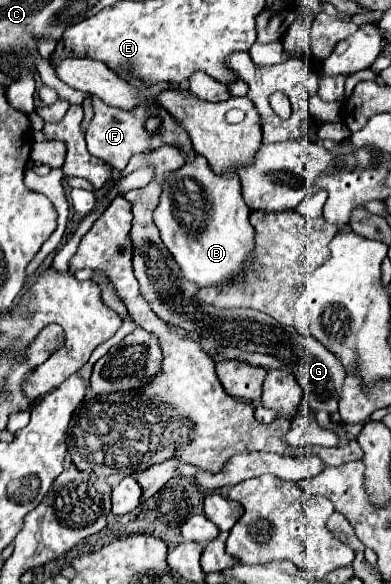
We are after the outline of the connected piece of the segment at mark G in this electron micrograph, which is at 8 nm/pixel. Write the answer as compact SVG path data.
M152 181L142 189L128 191L124 197L132 203L132 231L130 241L134 247L132 253L132 265L134 275L140 283L140 295L146 299L146 303L152 307L152 311L166 323L180 325L190 333L198 333L202 337L212 337L224 347L238 347L240 351L254 351L254 353L266 353L284 363L284 367L290 367L294 371L294 377L298 379L304 399L302 399L302 411L328 411L334 413L338 409L338 395L342 393L346 371L342 369L342 363L322 345L310 345L306 337L298 335L292 327L286 327L274 319L270 319L266 313L254 311L254 309L214 309L214 307L200 307L192 297L196 293L194 285L188 281L182 281L180 269L172 257L172 253L166 249L166 245L160 239L160 231L154 225L152 213L158 207L162 187L160 183Z

